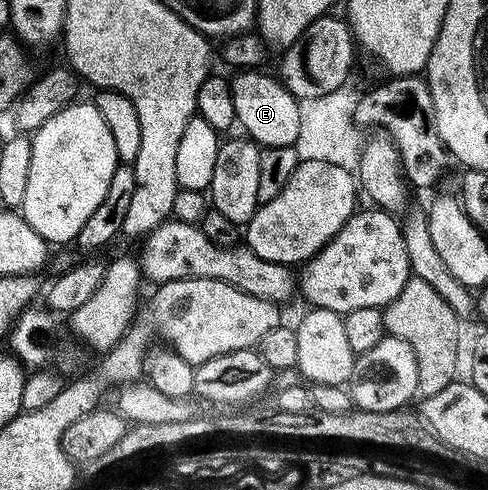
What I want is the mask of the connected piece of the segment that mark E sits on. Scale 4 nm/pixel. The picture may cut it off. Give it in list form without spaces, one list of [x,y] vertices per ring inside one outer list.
[[[241,70],[236,73],[237,77],[232,77],[231,83],[233,86],[233,97],[235,98],[235,114],[237,115],[237,124],[239,128],[242,128],[244,135],[248,137],[249,140],[254,142],[261,148],[291,148],[294,147],[296,140],[299,138],[299,110],[300,106],[298,104],[298,99],[296,96],[285,89],[284,84],[281,83],[280,79],[276,75],[268,76],[265,70]]]

